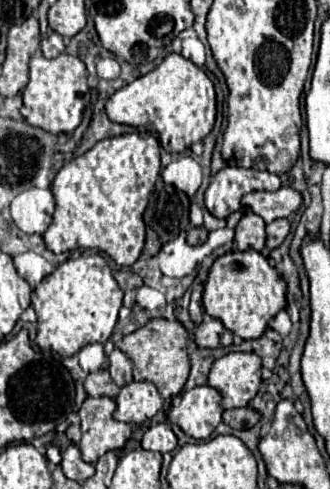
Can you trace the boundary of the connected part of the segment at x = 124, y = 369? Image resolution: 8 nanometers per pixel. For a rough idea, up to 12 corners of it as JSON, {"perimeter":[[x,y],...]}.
{"perimeter":[[114,349],[108,371],[118,387],[132,381],[132,361]]}

